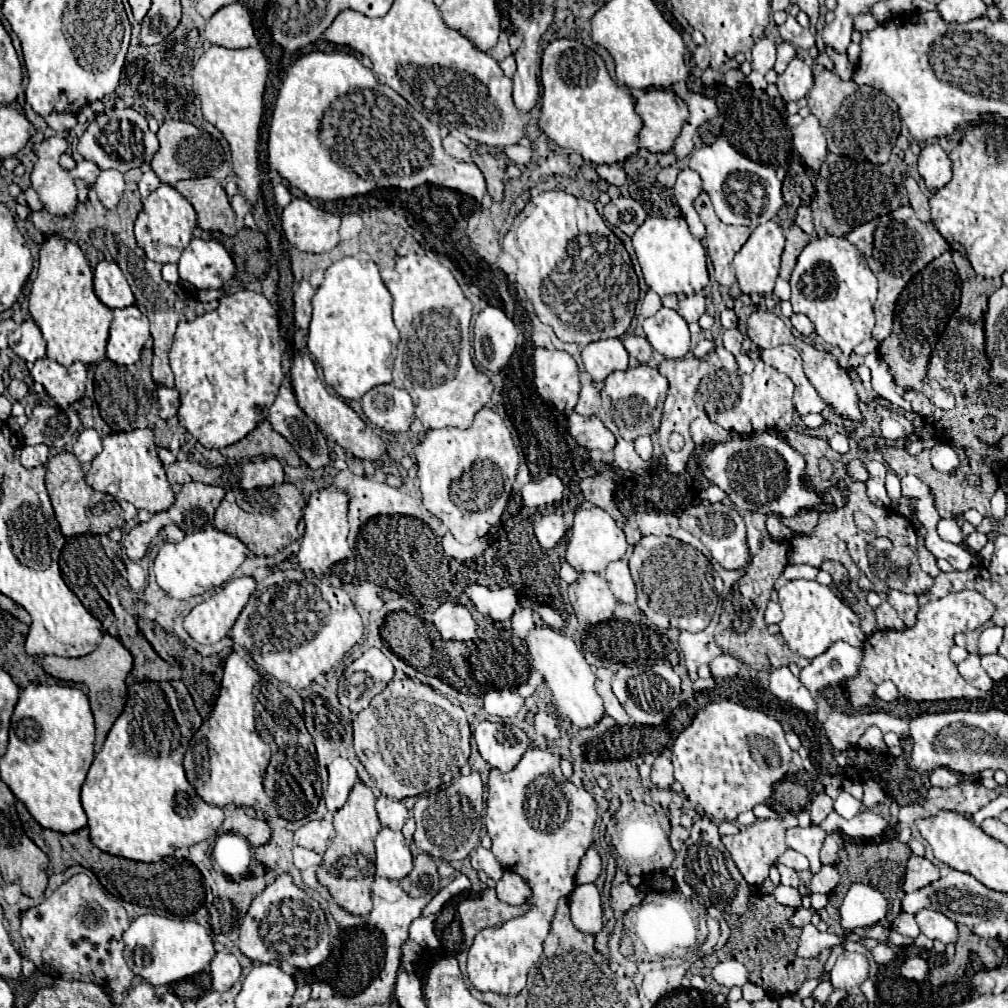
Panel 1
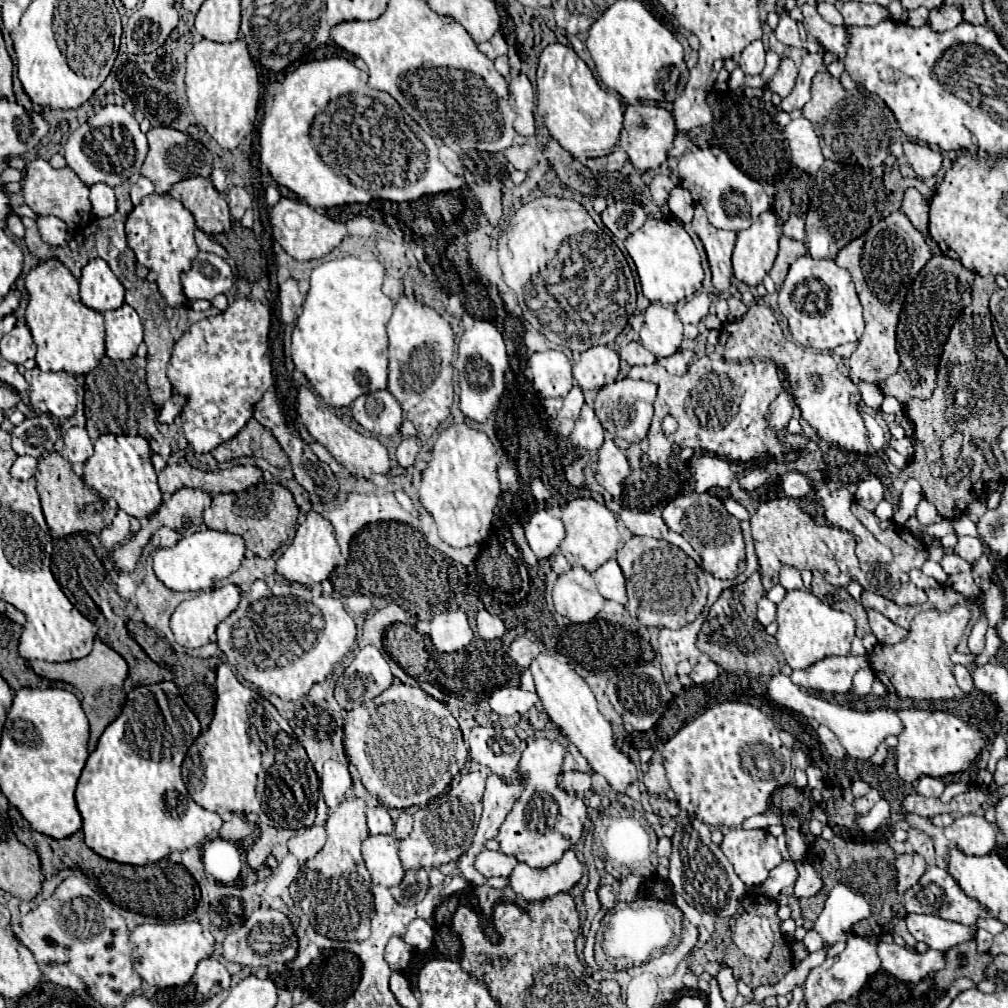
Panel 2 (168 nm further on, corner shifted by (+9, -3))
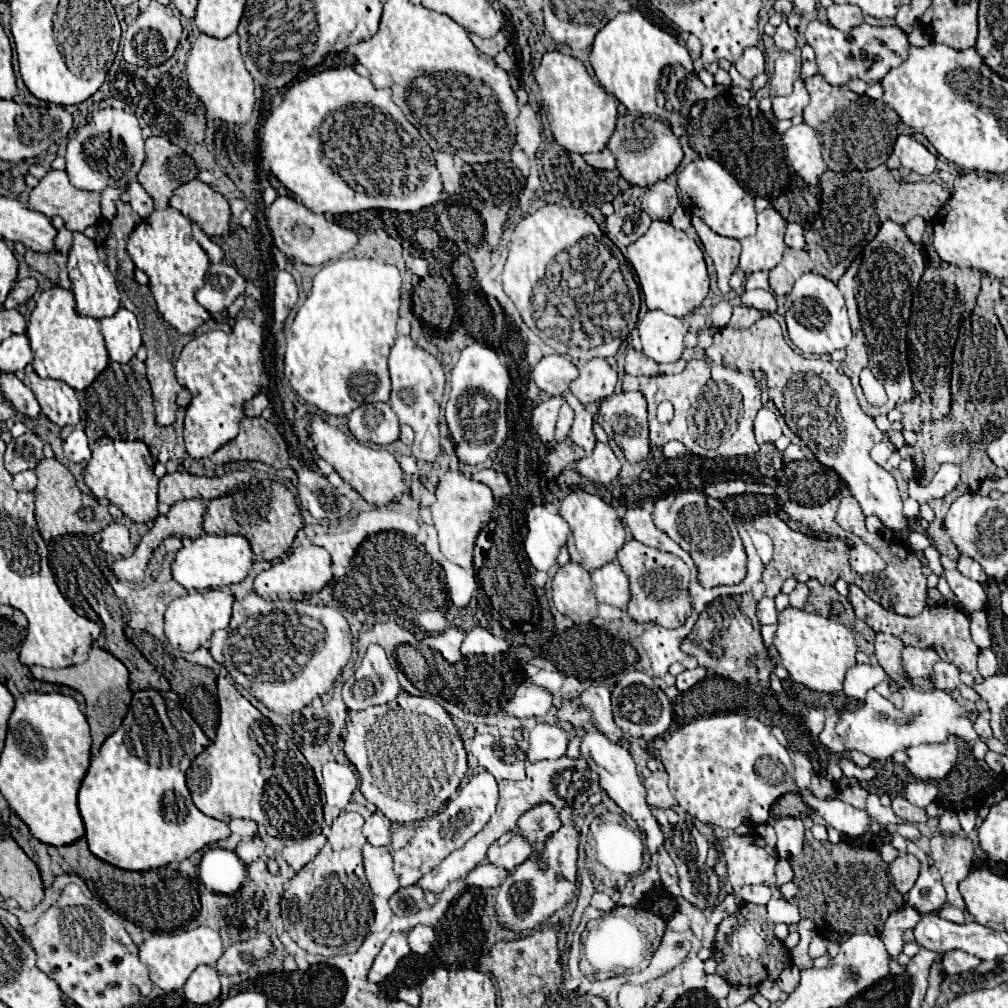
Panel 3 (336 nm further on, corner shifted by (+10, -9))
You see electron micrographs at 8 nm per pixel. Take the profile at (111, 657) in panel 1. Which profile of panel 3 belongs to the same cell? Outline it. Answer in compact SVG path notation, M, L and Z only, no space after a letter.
M92 647L86 663L64 667L64 669L46 669L46 667L34 665L34 667L30 667L30 671L38 681L66 685L84 695L86 719L88 719L88 725L92 731L92 755L96 755L100 745L104 743L104 739L120 727L120 723L128 711L128 705L132 699L132 693L128 689L128 669L112 653L108 653L100 647Z

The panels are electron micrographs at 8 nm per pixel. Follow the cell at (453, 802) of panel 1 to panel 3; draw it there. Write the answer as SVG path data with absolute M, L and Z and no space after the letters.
M480 771L478 775L472 775L470 781L460 789L458 797L448 801L444 811L440 811L434 817L422 821L418 825L414 837L410 839L410 843L404 849L392 853L394 871L400 879L400 885L402 887L416 885L416 881L420 881L420 877L424 877L434 867L438 867L452 851L464 847L464 843L468 839L472 839L488 823L490 815L496 809L496 801L498 801L498 783L496 783L496 779L488 771Z

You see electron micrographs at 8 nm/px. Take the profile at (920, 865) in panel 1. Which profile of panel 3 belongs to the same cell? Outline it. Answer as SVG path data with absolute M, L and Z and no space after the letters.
M910 853L900 855L898 859L894 859L890 863L888 873L890 873L890 879L896 885L896 889L902 895L906 895L912 889L912 885L916 883L916 877L920 873L920 861L914 855L910 855Z

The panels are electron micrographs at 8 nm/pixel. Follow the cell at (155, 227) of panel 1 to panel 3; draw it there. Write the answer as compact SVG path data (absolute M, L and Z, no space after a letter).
M172 207L154 209L128 239L128 253L136 269L148 275L150 291L156 299L160 315L176 327L178 333L194 333L210 317L210 313L194 299L194 291L204 285L204 273L210 261L202 247L194 241L190 225L192 221Z

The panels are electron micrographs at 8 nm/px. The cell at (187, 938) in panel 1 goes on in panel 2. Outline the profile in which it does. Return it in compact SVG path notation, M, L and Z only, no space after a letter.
M143 923L131 933L133 969L155 987L175 987L191 981L201 959L211 957L215 939L201 923Z

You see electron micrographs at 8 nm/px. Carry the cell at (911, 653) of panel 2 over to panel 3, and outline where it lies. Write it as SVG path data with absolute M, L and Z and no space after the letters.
M904 647L902 651L902 665L910 679L924 679L932 677L934 663L940 661L938 653L932 649L916 649L916 647Z

